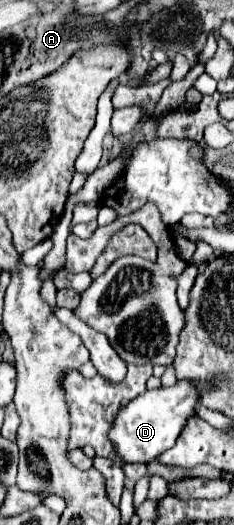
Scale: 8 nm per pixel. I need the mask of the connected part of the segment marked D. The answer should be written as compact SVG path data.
M191 379L177 381L173 387L159 387L153 391L145 391L135 397L119 415L115 417L115 425L111 429L111 441L117 447L117 453L127 463L149 463L159 457L163 451L171 449L189 423L195 417L195 409L199 403L197 383Z

